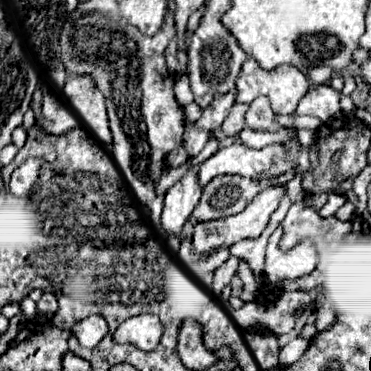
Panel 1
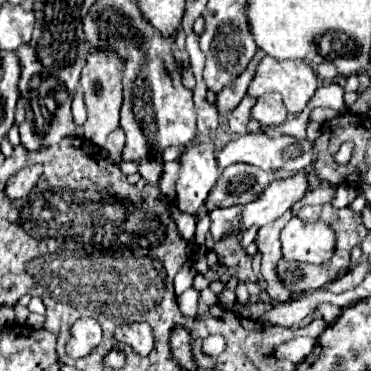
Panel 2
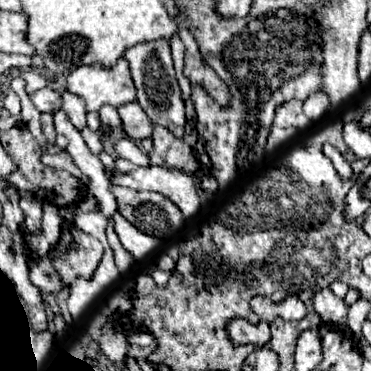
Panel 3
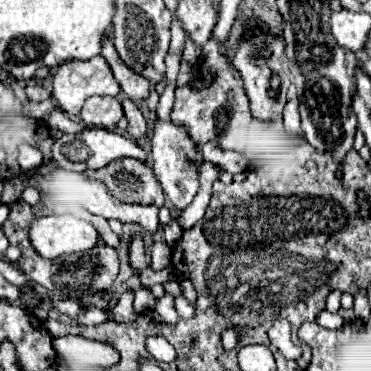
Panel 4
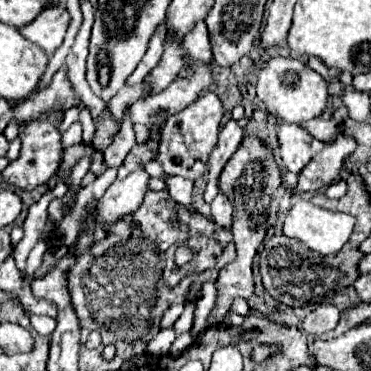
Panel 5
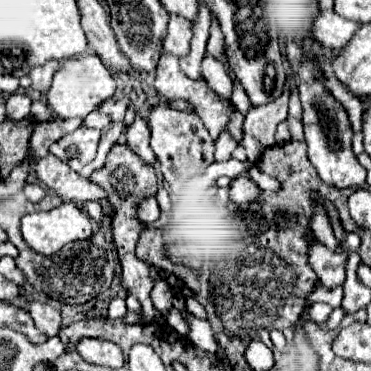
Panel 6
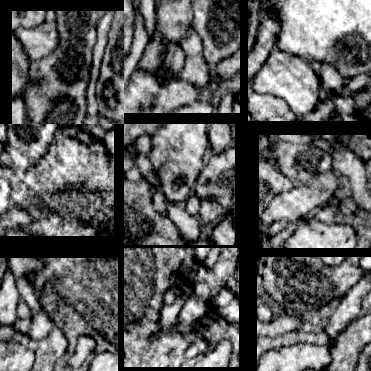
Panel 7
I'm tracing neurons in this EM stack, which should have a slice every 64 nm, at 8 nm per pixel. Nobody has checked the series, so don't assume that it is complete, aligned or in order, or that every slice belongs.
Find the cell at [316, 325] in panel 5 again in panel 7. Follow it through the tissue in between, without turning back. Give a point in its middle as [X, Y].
[350, 306]

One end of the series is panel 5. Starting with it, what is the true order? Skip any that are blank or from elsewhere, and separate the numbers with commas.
5, 6, 7, 4, 2, 1, 3

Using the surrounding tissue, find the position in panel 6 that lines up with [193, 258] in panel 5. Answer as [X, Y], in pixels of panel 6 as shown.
[177, 258]

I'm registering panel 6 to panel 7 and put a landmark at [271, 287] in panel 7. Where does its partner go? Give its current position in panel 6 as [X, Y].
[108, 278]

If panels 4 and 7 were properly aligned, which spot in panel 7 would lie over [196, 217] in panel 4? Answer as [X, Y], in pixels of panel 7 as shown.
[161, 215]

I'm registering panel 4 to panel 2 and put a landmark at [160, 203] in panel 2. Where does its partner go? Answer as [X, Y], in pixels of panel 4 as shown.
[210, 203]

